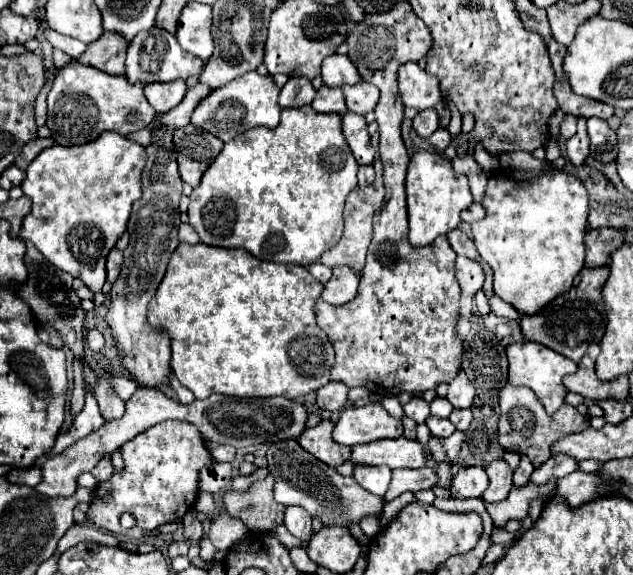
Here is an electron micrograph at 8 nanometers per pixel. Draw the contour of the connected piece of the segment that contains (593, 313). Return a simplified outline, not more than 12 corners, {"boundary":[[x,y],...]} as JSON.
{"boundary":[[608,268],[538,314],[520,316],[524,338],[580,362],[606,328]]}

